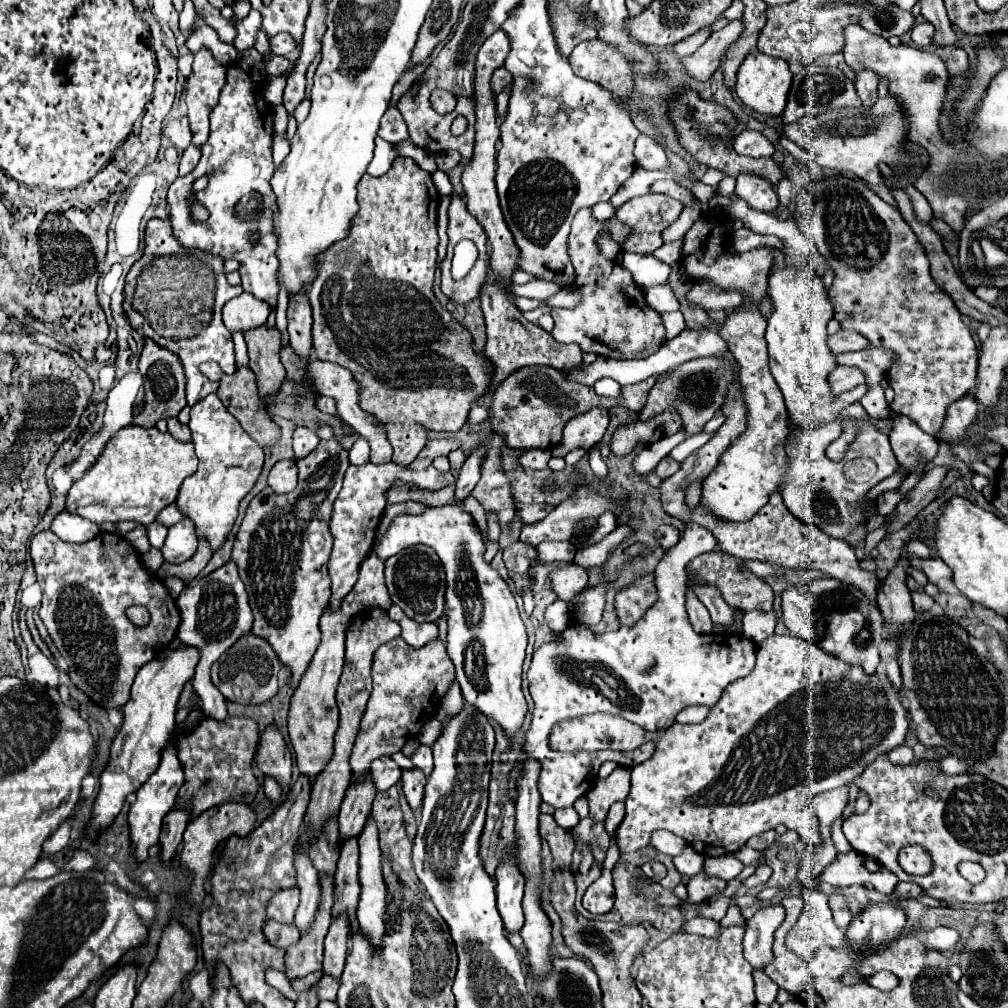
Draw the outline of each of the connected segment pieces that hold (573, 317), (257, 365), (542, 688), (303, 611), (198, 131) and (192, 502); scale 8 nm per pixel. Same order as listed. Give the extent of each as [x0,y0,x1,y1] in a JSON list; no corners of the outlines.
[[552,208,666,360],[246,324,284,402],[524,524,756,808],[232,440,350,688],[186,50,226,146],[178,394,264,550]]

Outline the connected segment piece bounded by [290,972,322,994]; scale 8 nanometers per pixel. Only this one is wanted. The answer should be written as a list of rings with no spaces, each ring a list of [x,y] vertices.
[[[314,972],[314,974],[302,976],[302,978],[294,978],[294,980],[290,980],[290,984],[292,984],[292,988],[300,994],[300,992],[308,990],[312,984],[316,984],[320,978],[322,978],[322,972]]]

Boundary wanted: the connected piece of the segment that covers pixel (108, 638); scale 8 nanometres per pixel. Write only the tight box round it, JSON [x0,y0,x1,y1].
[30,530,180,710]

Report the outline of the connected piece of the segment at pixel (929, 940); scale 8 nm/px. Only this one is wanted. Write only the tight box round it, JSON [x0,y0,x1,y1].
[926,926,960,952]

